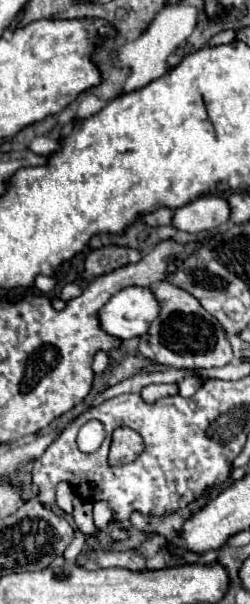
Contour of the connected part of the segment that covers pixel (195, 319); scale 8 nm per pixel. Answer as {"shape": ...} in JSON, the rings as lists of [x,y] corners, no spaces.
{"shape":[[[161,281],[151,287],[153,297],[157,299],[161,311],[157,319],[151,323],[149,331],[139,337],[139,353],[147,355],[147,359],[167,365],[167,367],[189,367],[189,369],[209,369],[223,367],[233,361],[233,351],[227,341],[227,335],[219,321],[209,315],[201,303],[181,287],[171,285],[169,281]]]}

